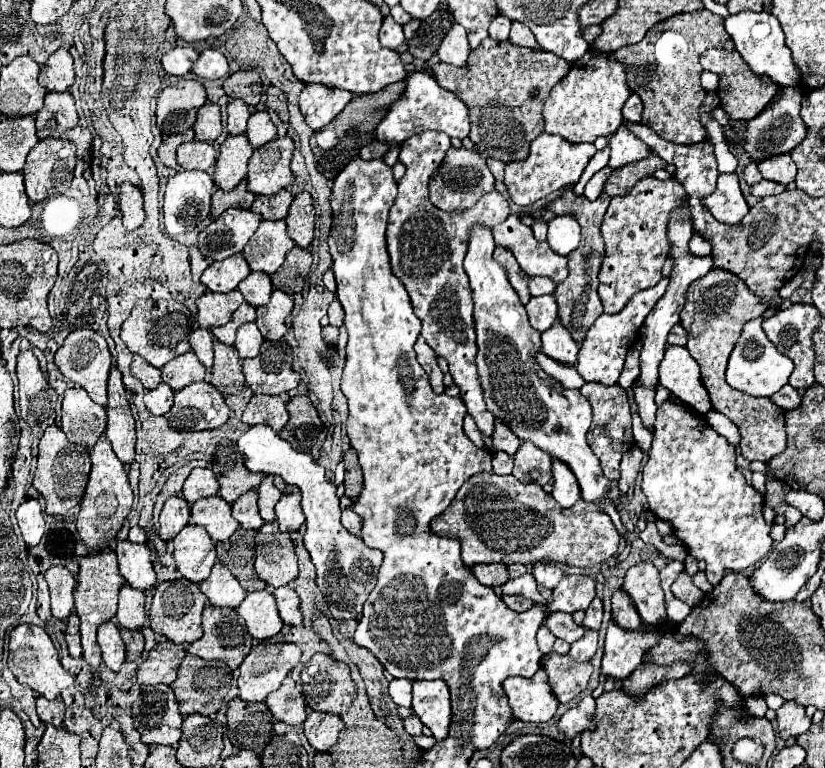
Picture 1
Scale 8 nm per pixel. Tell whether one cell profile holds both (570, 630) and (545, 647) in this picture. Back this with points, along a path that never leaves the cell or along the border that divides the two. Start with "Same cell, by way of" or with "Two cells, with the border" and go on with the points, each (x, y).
Two cells, with the border (548, 617), (547, 626), (548, 628), (550, 628), (550, 631), (557, 638)

